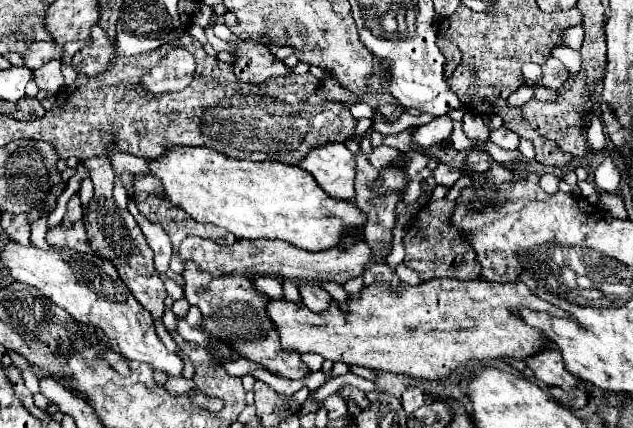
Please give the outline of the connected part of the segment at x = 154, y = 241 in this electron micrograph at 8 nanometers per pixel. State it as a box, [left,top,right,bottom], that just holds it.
[129,201,173,275]

